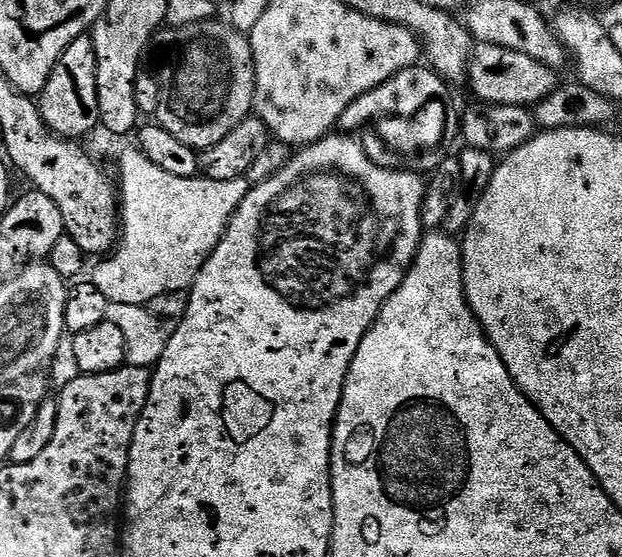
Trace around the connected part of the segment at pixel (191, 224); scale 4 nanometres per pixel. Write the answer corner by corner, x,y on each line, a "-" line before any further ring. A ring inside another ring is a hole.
127,144
116,161
120,179
120,240
119,247
125,259
118,263
106,263
92,274
92,282
101,288
103,294
112,302
123,302
129,307
146,307
153,299
161,295
174,295
177,291
185,292
198,274
200,260
218,242
232,212
252,186
246,177
236,179
216,179
209,175
180,177
162,170
139,146

